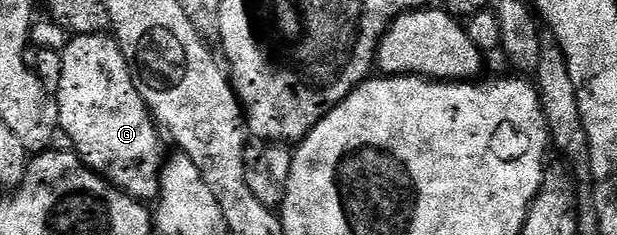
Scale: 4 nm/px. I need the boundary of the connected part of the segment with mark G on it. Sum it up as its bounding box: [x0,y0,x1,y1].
[55,32,166,202]

